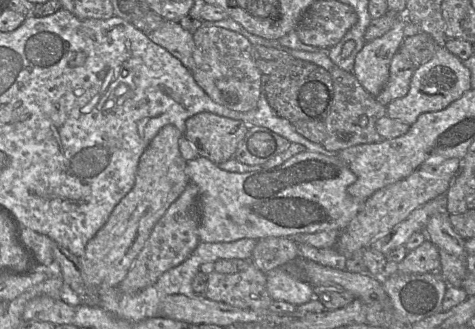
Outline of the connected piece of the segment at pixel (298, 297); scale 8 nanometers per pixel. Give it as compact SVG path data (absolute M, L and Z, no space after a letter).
M280 267L267 272L266 277L267 291L272 300L299 306L314 298L314 287L308 281L296 279Z

